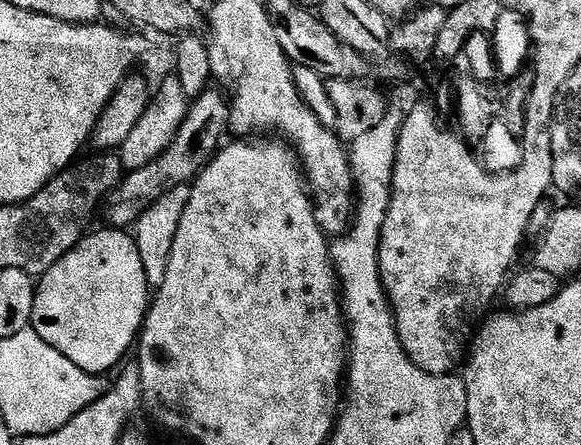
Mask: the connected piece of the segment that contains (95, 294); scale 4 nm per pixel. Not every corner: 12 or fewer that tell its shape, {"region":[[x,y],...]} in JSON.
{"region":[[84,238],[39,276],[31,330],[103,376],[150,306],[135,238]]}

